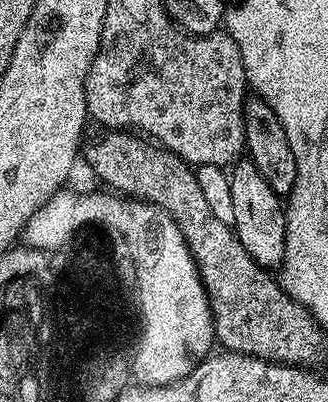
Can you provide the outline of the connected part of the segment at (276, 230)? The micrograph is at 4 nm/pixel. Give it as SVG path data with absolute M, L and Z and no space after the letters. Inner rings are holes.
M243 158L230 169L231 172L231 216L230 223L241 246L253 258L253 262L264 270L275 270L282 265L286 250L285 204L269 186L254 160Z

